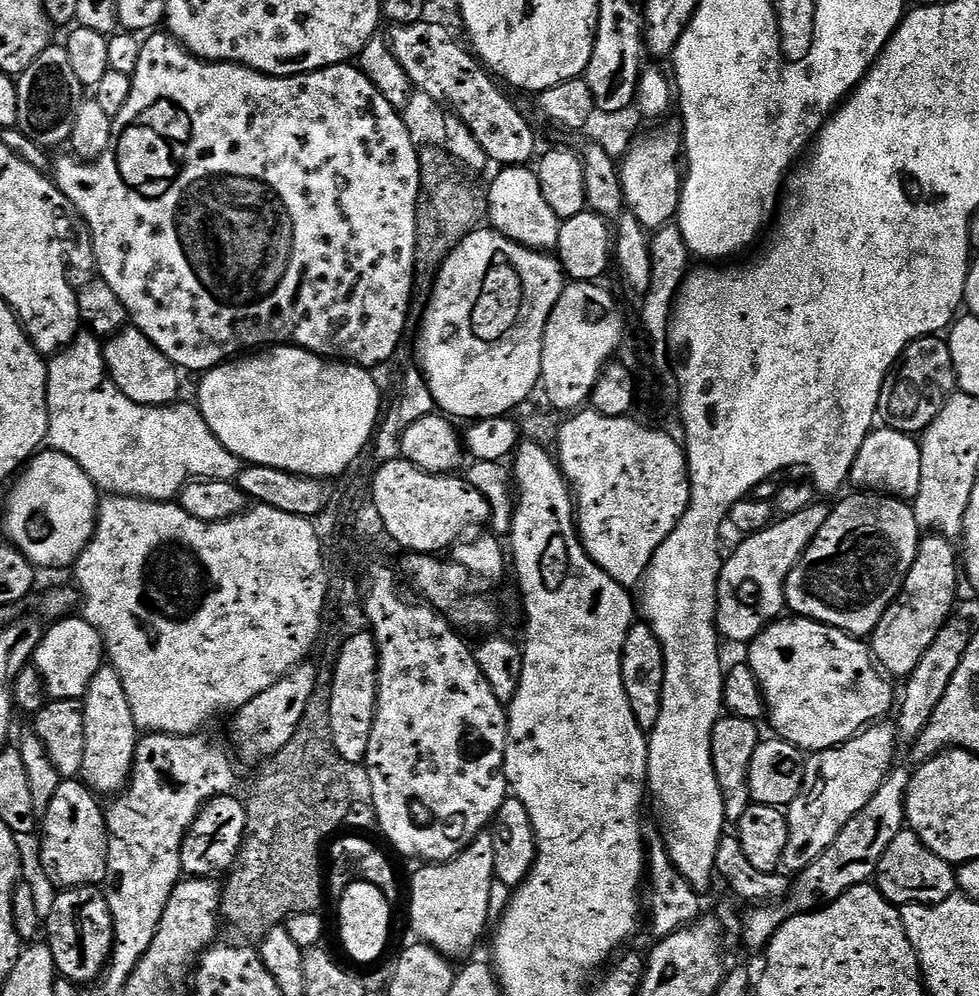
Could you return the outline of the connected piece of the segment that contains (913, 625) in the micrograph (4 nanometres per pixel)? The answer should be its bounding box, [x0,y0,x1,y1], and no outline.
[870,535,962,677]

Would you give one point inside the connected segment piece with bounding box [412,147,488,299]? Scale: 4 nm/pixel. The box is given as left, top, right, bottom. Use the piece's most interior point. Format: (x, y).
(451, 206)

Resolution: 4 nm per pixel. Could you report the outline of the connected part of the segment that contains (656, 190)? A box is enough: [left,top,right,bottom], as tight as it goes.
[620,128,682,230]

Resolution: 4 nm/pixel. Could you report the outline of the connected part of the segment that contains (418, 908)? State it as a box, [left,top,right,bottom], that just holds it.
[408,830,496,958]

